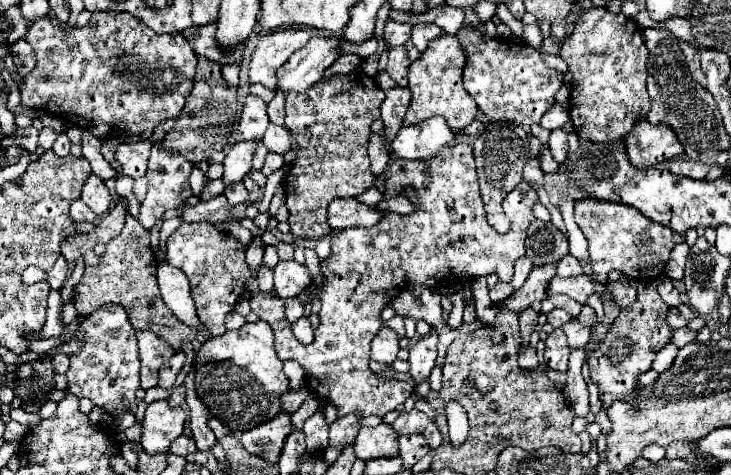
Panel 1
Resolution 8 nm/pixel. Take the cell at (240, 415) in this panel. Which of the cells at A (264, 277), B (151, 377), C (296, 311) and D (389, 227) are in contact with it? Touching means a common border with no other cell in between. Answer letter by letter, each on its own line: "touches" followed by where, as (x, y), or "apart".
A: apart
B: apart
C: apart
D: touches (274, 339)

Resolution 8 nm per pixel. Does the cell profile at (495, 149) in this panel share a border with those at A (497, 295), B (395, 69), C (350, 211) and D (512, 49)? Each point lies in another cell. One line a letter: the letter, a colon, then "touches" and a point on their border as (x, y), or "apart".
A: apart
B: apart
C: apart
D: touches (513, 122)

